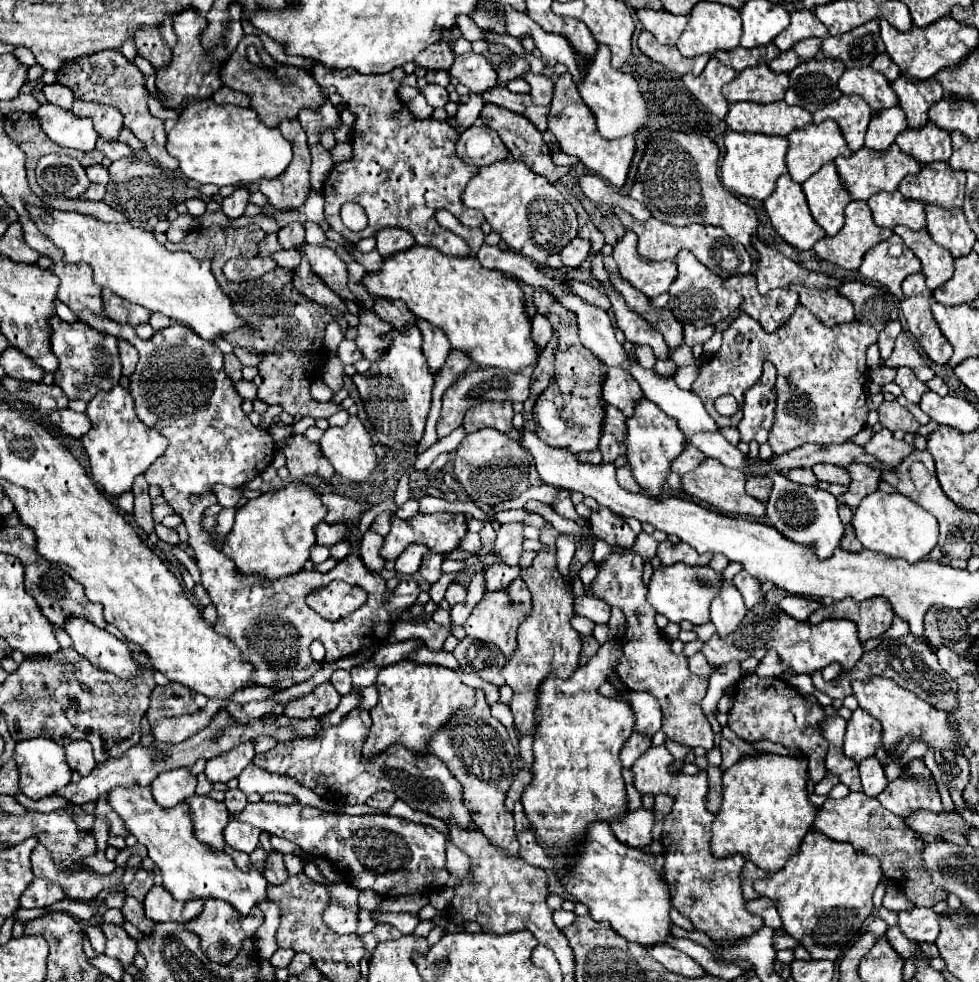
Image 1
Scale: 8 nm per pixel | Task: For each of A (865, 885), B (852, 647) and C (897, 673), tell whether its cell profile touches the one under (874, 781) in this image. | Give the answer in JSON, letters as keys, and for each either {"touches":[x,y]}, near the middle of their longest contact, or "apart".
{"A":"apart","B":"apart","C":"apart"}

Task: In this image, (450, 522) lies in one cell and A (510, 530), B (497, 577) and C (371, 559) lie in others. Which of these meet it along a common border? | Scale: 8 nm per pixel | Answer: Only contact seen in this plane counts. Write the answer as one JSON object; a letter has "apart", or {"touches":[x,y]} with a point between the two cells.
{"A":"apart","B":"apart","C":{"touches":[380,549]}}

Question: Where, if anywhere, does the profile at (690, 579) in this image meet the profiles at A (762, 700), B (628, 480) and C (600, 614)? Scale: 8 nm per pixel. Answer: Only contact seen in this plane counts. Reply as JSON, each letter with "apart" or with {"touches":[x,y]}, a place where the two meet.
{"A":"apart","B":"apart","C":"apart"}

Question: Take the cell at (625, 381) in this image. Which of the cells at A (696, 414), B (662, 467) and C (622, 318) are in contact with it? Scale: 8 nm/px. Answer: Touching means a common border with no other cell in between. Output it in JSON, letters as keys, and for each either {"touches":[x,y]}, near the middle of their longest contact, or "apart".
{"A":{"touches":[638,383]},"B":{"touches":[635,406]},"C":"apart"}

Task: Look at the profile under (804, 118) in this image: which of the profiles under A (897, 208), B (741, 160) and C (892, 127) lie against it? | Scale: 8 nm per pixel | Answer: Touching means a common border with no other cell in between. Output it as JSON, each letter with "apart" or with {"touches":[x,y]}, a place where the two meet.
{"A":"apart","B":{"touches":[757,133]},"C":"apart"}

